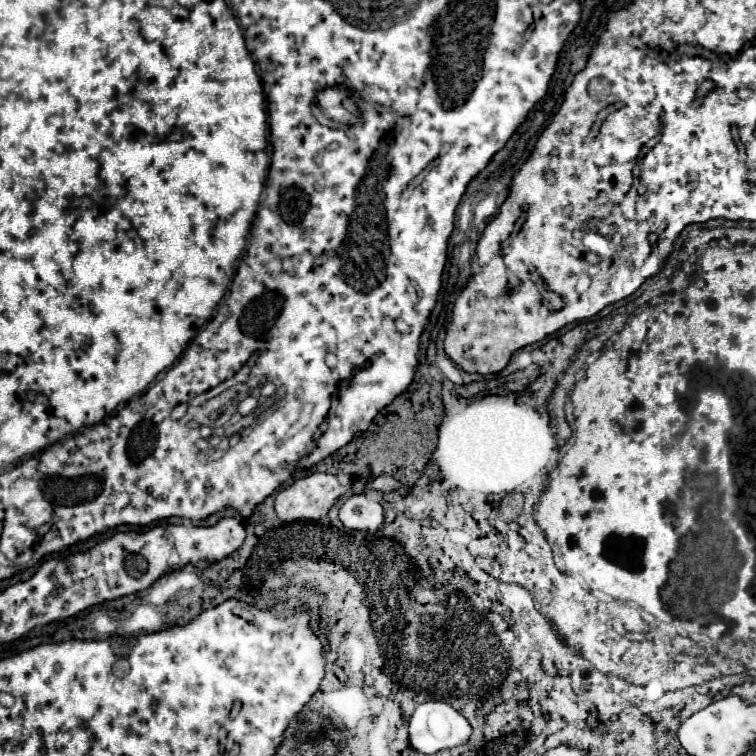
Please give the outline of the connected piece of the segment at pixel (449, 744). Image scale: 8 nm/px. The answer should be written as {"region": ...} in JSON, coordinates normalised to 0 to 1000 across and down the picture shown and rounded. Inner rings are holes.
{"region":[[[557,929],[541,950],[541,981],[560,997],[602,989],[620,979],[623,958],[591,929]]]}

